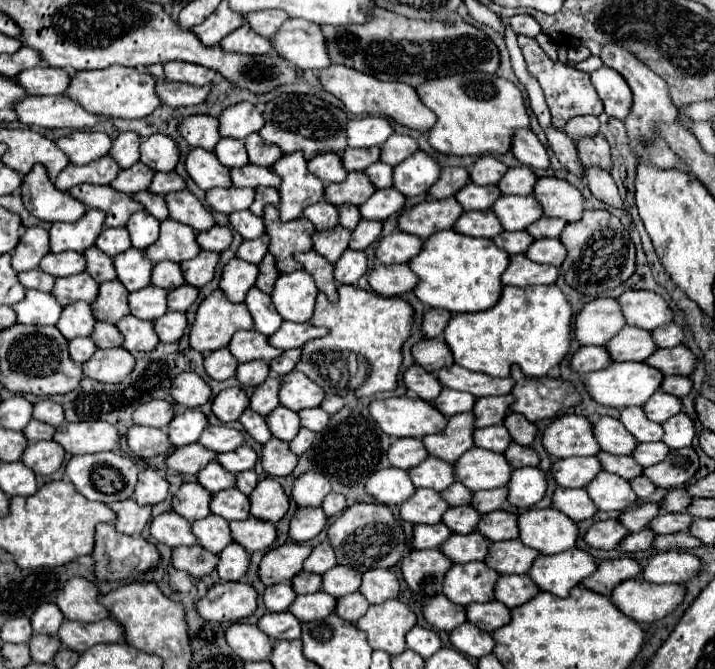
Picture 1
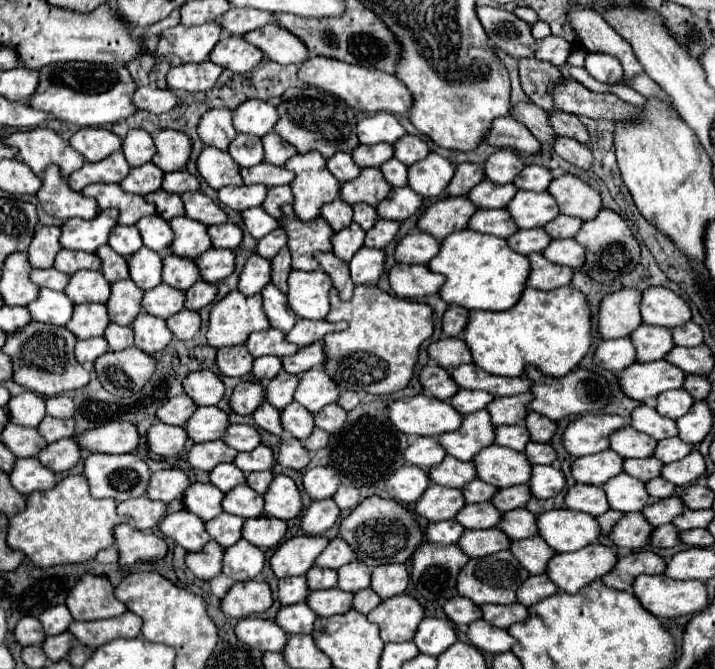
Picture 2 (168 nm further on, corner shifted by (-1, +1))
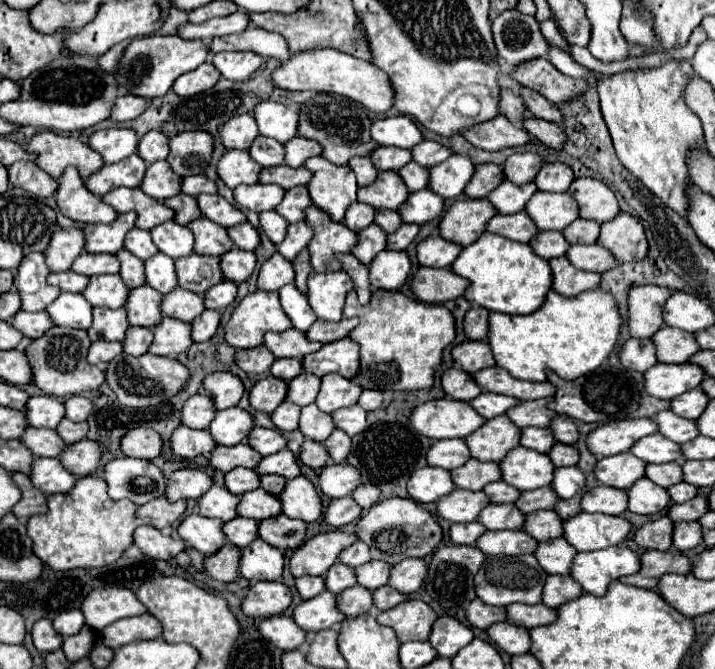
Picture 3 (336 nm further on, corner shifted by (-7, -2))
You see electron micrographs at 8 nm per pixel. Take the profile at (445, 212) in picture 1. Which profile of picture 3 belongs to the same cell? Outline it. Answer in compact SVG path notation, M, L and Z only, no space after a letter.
M486 198L458 200L440 220L440 236L454 244L466 246L486 230L486 222L496 214L496 208Z

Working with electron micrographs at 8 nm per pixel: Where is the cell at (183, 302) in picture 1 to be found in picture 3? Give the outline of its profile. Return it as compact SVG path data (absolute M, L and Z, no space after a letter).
M222 280L220 284L212 286L204 292L204 306L210 310L224 310L236 298L236 284L230 280Z

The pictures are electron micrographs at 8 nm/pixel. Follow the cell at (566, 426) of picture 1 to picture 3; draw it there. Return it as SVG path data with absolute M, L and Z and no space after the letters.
M650 418L614 420L592 430L586 438L586 446L596 458L604 458L608 454L614 456L628 452L636 440L654 432L656 432L656 424Z

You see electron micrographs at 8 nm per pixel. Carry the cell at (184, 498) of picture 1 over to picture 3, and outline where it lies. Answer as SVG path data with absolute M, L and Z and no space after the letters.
M212 486L200 500L198 500L198 512L206 518L218 518L218 520L232 520L236 518L236 504L238 496L230 494L224 486Z

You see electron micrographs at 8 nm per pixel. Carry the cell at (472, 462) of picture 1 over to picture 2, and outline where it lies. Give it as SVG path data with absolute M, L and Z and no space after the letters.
M490 445L474 457L478 479L502 489L518 483L528 483L532 477L532 463L520 451Z

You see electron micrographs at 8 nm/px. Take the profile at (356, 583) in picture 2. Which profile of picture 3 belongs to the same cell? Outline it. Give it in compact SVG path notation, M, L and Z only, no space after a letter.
M370 560L366 564L362 564L360 568L354 570L356 572L356 582L368 590L376 590L380 586L384 586L388 582L388 574L390 574L390 566L384 562L376 562Z

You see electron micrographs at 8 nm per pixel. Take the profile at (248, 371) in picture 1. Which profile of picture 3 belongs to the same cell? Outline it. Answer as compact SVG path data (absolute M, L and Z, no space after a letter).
M280 358L280 360L274 360L274 364L270 366L270 374L276 378L282 378L284 382L290 382L300 372L302 372L302 362L298 358Z

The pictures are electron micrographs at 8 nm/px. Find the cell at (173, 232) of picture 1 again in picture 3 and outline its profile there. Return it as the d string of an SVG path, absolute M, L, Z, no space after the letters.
M200 218L188 224L194 234L194 252L206 256L222 256L232 248L232 240L226 234L226 228L210 222L208 218Z

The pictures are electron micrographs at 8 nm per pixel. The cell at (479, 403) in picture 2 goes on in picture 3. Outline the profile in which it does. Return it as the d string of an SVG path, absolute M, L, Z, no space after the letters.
M480 392L480 396L476 396L474 400L470 400L472 408L476 412L480 412L480 416L484 418L494 418L504 414L508 408L516 406L518 400L512 396L504 396L504 394L494 394L494 392Z

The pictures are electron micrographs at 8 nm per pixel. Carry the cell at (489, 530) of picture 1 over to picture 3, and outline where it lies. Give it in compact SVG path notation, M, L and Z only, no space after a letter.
M540 510L526 516L522 530L536 542L546 542L550 538L562 536L562 518L552 510Z

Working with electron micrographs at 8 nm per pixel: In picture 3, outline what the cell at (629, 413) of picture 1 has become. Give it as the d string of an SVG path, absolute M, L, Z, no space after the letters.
M670 410L656 412L652 416L652 420L658 424L658 432L676 444L684 444L684 442L694 440L698 436L694 420L684 420Z

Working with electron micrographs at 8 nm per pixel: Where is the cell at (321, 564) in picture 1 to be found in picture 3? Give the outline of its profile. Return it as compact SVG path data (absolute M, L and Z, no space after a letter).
M356 540L352 546L344 548L344 550L340 552L340 556L338 556L338 562L346 564L346 566L350 566L350 568L356 568L356 566L360 566L360 562L364 564L364 562L368 562L368 560L370 560L370 550L368 550L368 546L362 544L360 540Z

